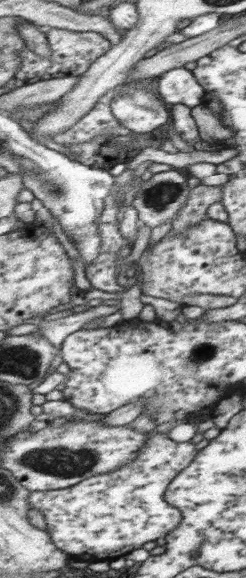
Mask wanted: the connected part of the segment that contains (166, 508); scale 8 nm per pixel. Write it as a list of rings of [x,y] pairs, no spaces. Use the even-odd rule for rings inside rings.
[[[151,431],[133,463],[107,474],[94,475],[76,486],[60,490],[30,491],[29,508],[43,512],[52,541],[83,560],[108,560],[124,556],[151,540],[162,542],[179,522],[181,511],[165,501],[165,491],[180,470],[199,454],[192,442],[177,442],[168,433]]]

